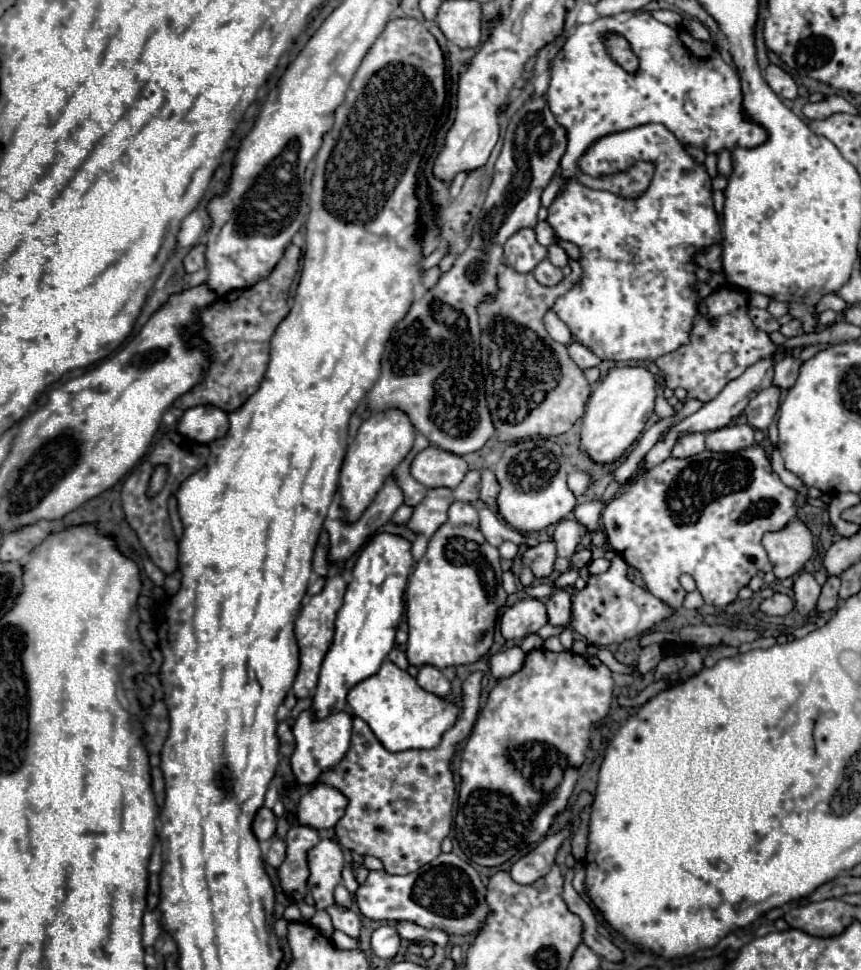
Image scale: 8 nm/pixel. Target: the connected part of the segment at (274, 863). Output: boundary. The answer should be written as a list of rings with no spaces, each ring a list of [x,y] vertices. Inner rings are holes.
[[[273,837],[273,839],[271,839],[271,849],[269,849],[265,861],[267,861],[271,867],[277,869],[277,867],[283,863],[283,859],[285,859],[285,841],[279,839],[279,837]]]

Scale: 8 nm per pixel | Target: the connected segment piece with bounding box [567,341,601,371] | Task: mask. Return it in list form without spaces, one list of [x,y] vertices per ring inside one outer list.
[[[573,341],[567,345],[569,349],[569,357],[577,363],[577,367],[581,371],[585,369],[591,369],[591,367],[597,367],[601,363],[601,359],[597,355],[593,355],[593,351],[589,351],[585,345],[581,345],[579,341]]]

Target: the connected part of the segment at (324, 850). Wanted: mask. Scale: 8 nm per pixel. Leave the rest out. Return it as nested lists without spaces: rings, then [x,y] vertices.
[[[321,839],[307,855],[309,861],[309,891],[315,899],[317,913],[311,917],[311,925],[325,937],[331,937],[333,923],[331,917],[325,913],[327,907],[333,905],[333,889],[341,881],[341,871],[345,865],[343,851],[337,841]]]

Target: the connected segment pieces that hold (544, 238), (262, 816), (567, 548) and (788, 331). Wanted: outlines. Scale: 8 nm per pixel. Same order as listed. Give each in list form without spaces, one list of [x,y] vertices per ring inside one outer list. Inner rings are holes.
[[[539,221],[537,227],[535,227],[535,233],[537,233],[537,241],[539,241],[541,245],[545,245],[545,247],[547,247],[547,245],[553,245],[553,243],[559,243],[555,231],[549,227],[547,221]]]
[[[263,807],[253,821],[253,831],[259,841],[269,841],[275,835],[275,815],[271,809]]]
[[[561,519],[557,523],[555,533],[553,533],[553,539],[555,539],[555,545],[559,555],[569,557],[571,552],[575,552],[581,534],[581,525],[575,519]]]
[[[791,319],[789,323],[785,323],[785,325],[781,325],[781,329],[779,329],[785,337],[797,337],[797,335],[803,335],[805,331],[803,331],[803,323],[799,321],[799,319]]]

